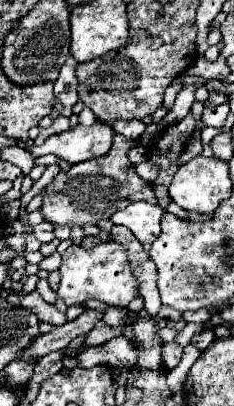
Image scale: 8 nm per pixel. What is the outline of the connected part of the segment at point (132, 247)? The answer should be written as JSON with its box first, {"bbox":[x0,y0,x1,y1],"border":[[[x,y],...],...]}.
{"bbox":[110,226,162,318],"border":[[[112,226],[110,236],[114,242],[122,244],[124,250],[128,252],[128,262],[138,282],[138,296],[144,300],[144,310],[154,318],[162,306],[160,294],[156,288],[156,264],[142,250],[142,244],[134,238],[134,234],[128,228]]]}

